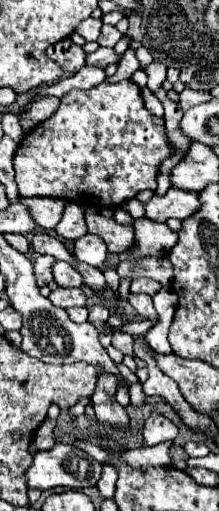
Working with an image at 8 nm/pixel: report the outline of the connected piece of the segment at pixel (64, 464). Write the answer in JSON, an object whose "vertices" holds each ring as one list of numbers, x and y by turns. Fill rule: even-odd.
{"vertices":[[56,439,52,449,34,453,34,461,26,471,26,485,28,485,28,489,40,489,40,491,46,491,52,487,84,489,84,487,96,485,100,479,100,473,102,473,102,465,98,461,94,461,86,451,82,451,74,445,66,445]]}

